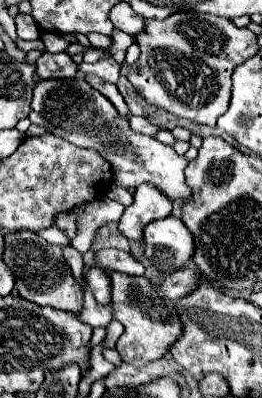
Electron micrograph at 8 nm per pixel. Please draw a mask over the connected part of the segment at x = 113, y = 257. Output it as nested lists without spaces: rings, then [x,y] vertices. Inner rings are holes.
[[[97,250],[95,260],[97,260],[97,266],[101,268],[111,268],[129,276],[145,274],[145,266],[133,254],[123,252],[123,250]]]

